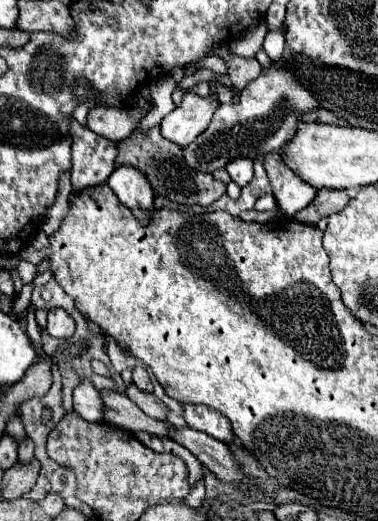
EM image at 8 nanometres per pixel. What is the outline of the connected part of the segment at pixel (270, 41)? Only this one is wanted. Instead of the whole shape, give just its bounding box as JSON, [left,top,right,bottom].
[263,22,285,60]

